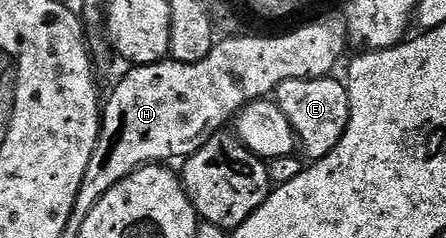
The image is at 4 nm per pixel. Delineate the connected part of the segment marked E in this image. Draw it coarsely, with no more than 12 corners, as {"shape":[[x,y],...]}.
{"shape":[[336,77],[281,78],[274,101],[315,161],[348,128]]}

